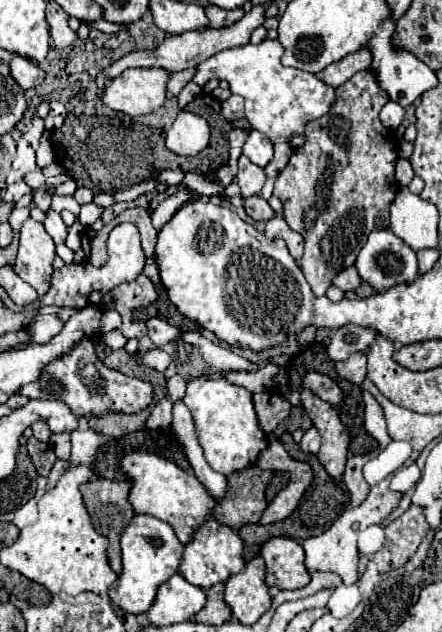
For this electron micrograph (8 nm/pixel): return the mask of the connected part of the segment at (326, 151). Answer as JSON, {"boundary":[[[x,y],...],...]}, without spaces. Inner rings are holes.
{"boundary":[[[369,69],[355,73],[345,85],[337,87],[335,93],[337,99],[329,113],[305,123],[305,143],[291,153],[285,169],[279,171],[273,189],[273,195],[283,203],[285,221],[305,239],[305,253],[299,265],[317,295],[325,295],[331,279],[341,269],[355,263],[357,253],[371,231],[389,227],[389,207],[399,189],[399,183],[395,181],[397,143],[393,133],[383,127],[379,119],[381,107],[389,101],[389,97],[385,97],[385,91],[377,85],[377,79]]]}

